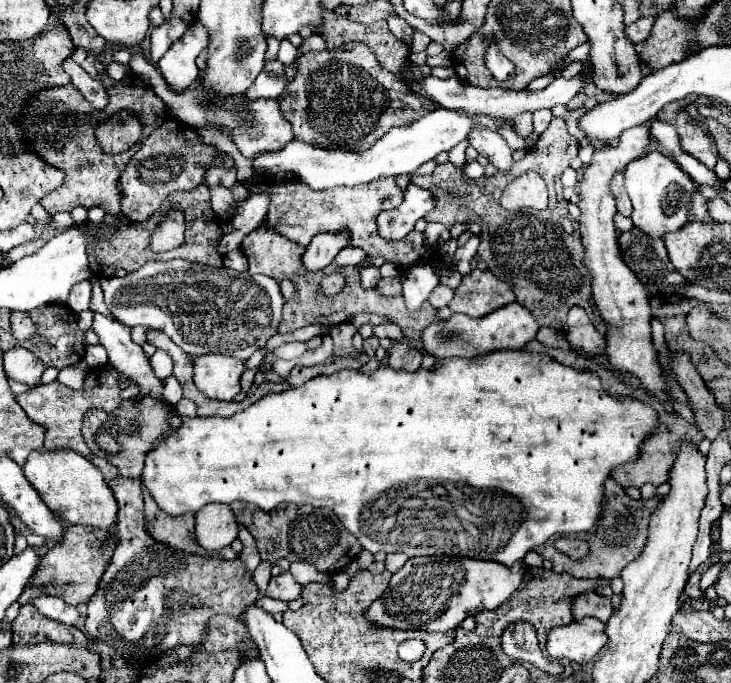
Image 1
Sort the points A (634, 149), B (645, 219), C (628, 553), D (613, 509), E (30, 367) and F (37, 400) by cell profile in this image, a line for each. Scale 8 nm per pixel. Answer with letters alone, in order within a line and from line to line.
A
B
C D
E
F

